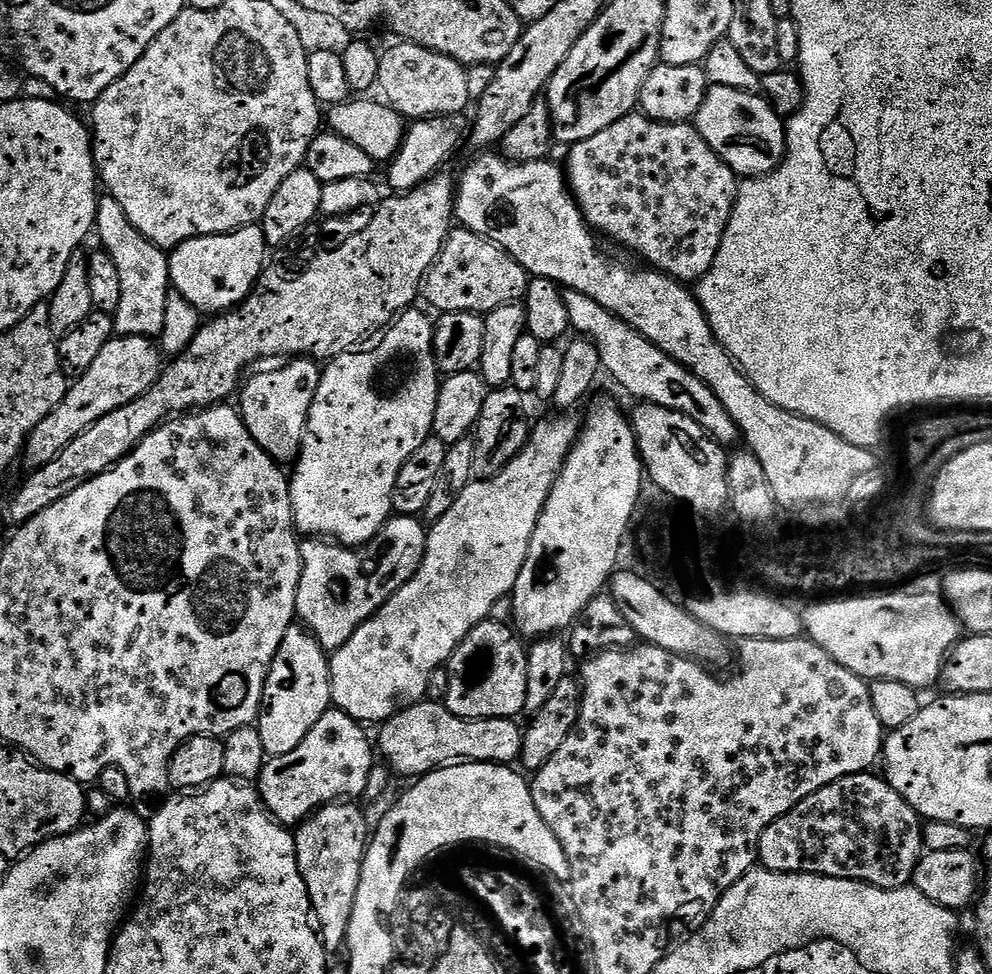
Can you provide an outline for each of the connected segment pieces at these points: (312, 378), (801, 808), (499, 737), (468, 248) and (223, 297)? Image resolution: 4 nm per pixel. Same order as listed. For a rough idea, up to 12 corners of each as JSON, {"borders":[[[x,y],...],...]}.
{"borders":[[[321,365],[249,375],[238,411],[254,442],[295,461]],[[859,772],[762,830],[758,860],[907,888],[922,817]],[[443,704],[401,707],[378,752],[400,776],[449,764],[511,765],[515,719],[467,720]],[[469,228],[448,233],[424,280],[437,313],[523,301],[530,277]],[[259,223],[168,252],[171,287],[201,314],[243,304],[270,249]]]}

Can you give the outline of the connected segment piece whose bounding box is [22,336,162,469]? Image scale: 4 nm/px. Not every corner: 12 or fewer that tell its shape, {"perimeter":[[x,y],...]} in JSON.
{"perimeter":[[116,336],[28,435],[23,459],[50,462],[98,418],[160,377],[145,336]]}

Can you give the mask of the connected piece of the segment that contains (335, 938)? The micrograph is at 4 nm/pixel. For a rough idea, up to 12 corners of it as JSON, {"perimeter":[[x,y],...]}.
{"perimeter":[[356,802],[295,829],[318,935],[341,951],[370,824]]}

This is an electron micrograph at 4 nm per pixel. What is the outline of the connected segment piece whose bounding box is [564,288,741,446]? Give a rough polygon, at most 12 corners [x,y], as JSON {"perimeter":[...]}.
{"perimeter":[[570,288],[569,329],[633,401],[741,439],[714,390],[606,306]]}

